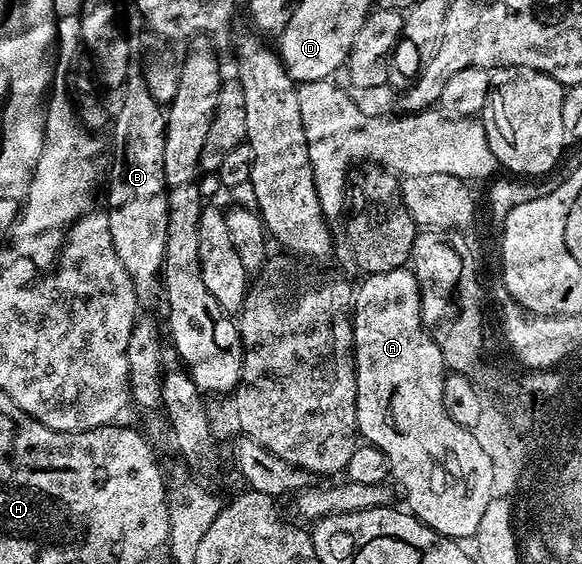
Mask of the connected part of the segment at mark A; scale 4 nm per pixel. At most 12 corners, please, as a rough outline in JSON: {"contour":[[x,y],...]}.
{"contour":[[412,267],[353,297],[357,431],[408,511],[476,537],[495,461],[447,414]]}

